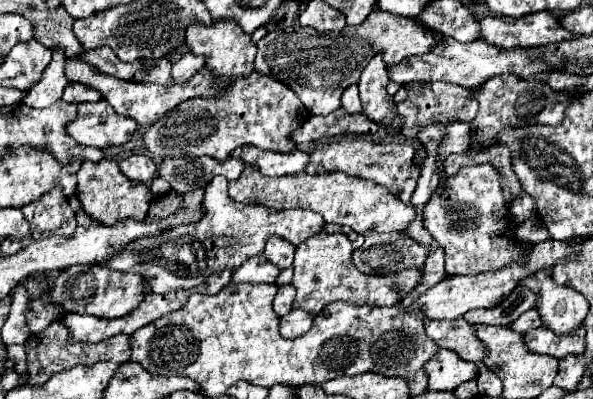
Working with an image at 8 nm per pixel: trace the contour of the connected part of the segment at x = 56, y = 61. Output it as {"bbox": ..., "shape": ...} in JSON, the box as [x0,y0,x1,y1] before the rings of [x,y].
{"bbox":[22,49,68,108],"shape":[[[54,49],[52,60],[46,66],[46,70],[42,72],[40,82],[28,90],[28,94],[22,102],[28,106],[34,106],[34,108],[44,108],[44,106],[54,104],[62,96],[62,88],[66,88],[66,84],[68,84],[66,74],[64,74],[64,62],[66,62],[64,51]]]}

